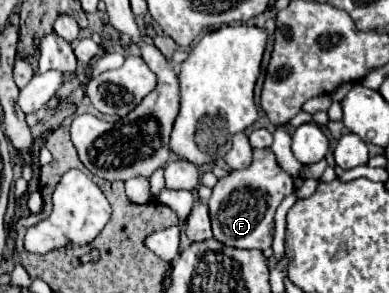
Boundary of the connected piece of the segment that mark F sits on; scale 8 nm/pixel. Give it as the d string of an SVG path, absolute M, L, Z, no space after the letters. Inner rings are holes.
M270 148L254 150L254 160L246 170L234 170L220 178L208 200L210 220L214 238L230 248L244 250L266 250L272 244L274 212L280 202L292 194L292 178L278 166L276 156Z

